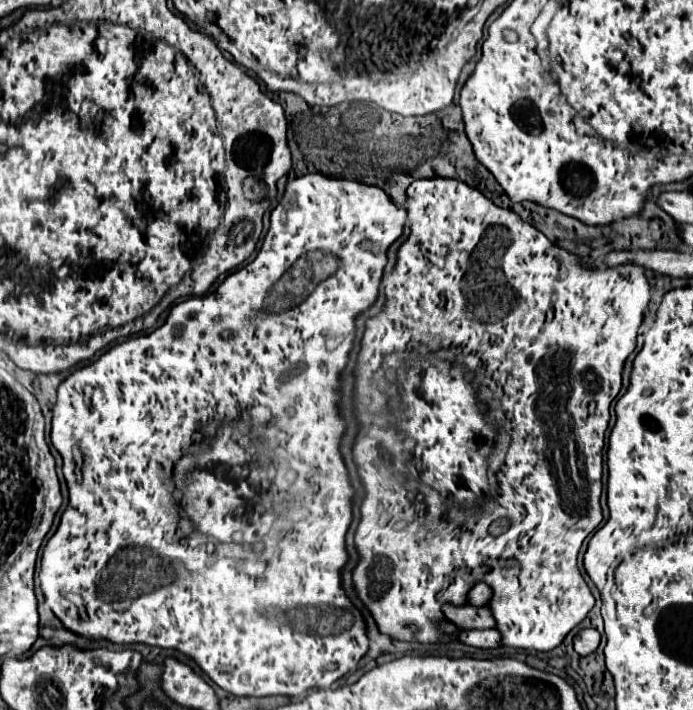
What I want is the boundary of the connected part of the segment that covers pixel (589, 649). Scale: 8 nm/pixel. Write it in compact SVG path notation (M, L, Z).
M587 628L587 630L581 630L577 636L575 636L575 650L585 656L585 654L593 654L599 646L599 640L601 640L601 634L595 630L595 628Z

